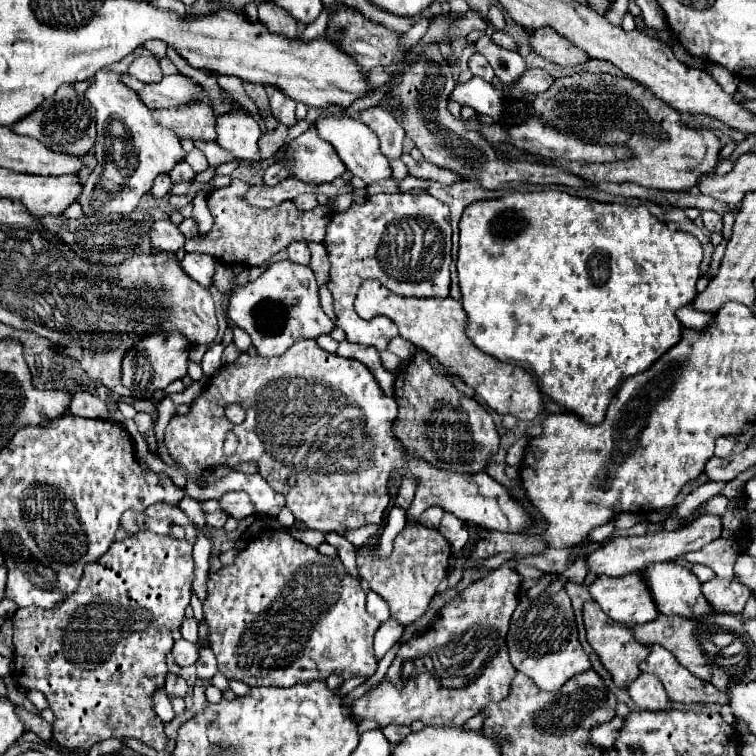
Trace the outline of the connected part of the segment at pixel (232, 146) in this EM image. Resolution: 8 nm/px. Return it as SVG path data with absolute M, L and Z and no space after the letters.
M244 111L220 115L216 119L216 143L228 149L234 157L246 161L262 161L258 155L258 139L262 135L260 125Z

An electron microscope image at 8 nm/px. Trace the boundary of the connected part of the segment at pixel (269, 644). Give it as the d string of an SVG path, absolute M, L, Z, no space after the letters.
M266 529L262 531L256 539L252 539L236 557L236 561L228 567L218 569L216 573L210 573L208 577L208 597L204 599L204 621L208 625L208 639L206 645L214 651L216 659L218 659L218 671L222 675L226 675L228 679L236 679L242 681L250 687L294 687L298 683L308 683L308 681L324 681L330 675L338 675L344 681L352 679L352 677L372 677L378 669L378 661L372 649L372 641L374 641L374 633L378 629L378 621L374 617L368 615L366 611L366 591L360 587L358 581L354 581L340 559L330 559L320 555L314 547L294 539L292 535L288 535L284 529Z

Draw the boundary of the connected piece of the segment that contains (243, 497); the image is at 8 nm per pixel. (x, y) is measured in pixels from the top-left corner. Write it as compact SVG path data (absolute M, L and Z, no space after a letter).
M236 491L224 493L224 495L220 497L220 507L222 507L228 515L232 515L232 517L236 517L236 519L244 519L244 517L256 513L256 509L254 509L254 505L250 503L248 495L246 495L246 493L236 493Z

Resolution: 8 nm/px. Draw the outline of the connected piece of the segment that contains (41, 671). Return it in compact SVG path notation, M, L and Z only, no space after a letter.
M140 531L132 537L126 537L122 541L112 543L112 547L108 549L108 553L104 553L104 557L100 557L98 561L92 561L84 567L84 575L80 579L80 585L76 589L76 593L72 593L72 597L68 597L68 601L60 601L60 605L54 605L52 609L18 609L12 617L14 621L14 677L16 683L26 689L26 691L42 691L52 713L56 715L54 721L54 741L60 747L66 749L78 749L78 751L88 751L94 743L104 741L104 739L112 739L112 737L134 737L138 741L142 741L144 745L156 749L156 751L164 751L168 737L164 733L164 723L160 721L160 717L154 713L152 707L152 699L156 691L162 691L166 685L166 677L168 677L168 667L166 667L166 655L172 649L174 641L172 641L172 629L178 629L182 619L184 619L184 609L190 603L190 587L192 587L192 579L194 579L194 559L192 559L192 543L182 539L176 541L168 535L156 535L152 531Z

